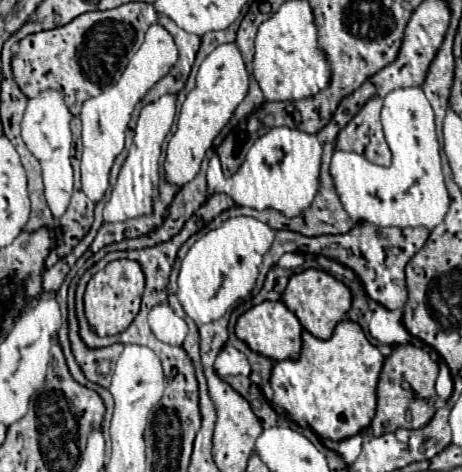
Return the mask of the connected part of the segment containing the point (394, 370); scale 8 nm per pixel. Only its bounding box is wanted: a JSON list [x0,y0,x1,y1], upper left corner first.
[370,346,438,436]

